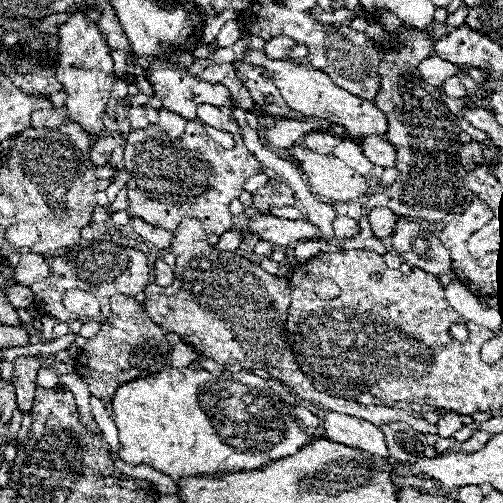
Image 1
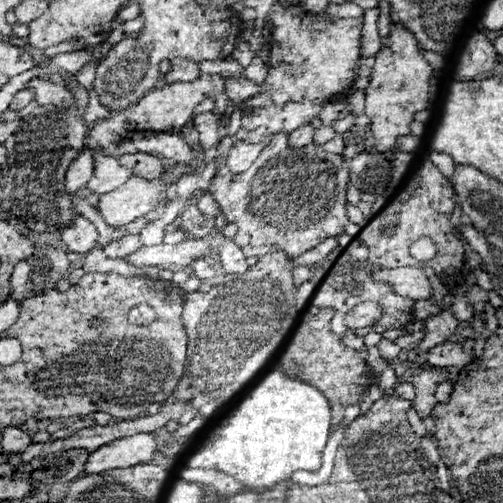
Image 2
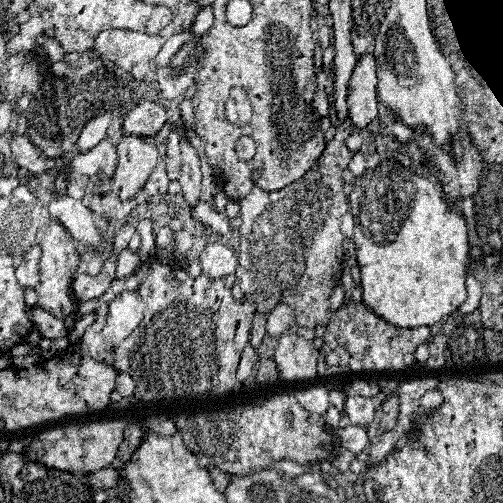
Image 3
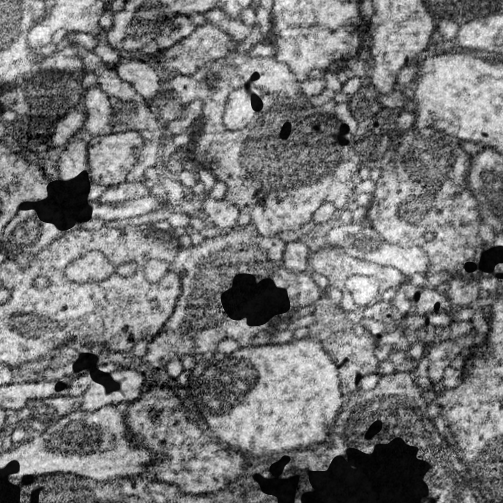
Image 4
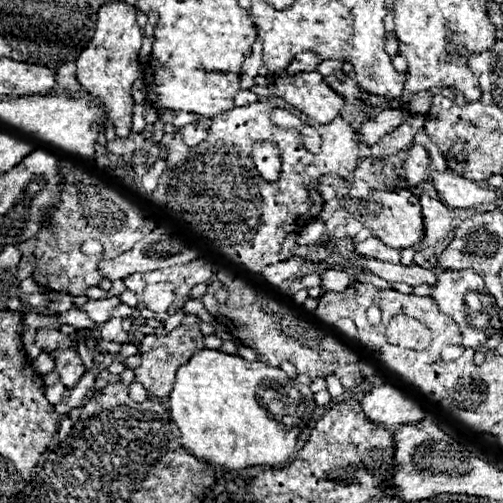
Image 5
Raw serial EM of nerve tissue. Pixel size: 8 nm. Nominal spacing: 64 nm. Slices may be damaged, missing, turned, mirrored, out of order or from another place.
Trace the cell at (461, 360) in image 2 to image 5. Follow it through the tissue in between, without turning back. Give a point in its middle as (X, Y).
(46, 339)

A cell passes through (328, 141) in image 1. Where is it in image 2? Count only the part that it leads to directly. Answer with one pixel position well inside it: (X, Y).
(147, 166)

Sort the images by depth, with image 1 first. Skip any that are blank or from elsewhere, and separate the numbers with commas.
1, 2, 3, 4, 5

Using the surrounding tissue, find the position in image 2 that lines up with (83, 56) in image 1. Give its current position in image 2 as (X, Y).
(398, 87)

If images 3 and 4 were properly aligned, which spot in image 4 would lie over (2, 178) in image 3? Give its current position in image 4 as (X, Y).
(94, 24)

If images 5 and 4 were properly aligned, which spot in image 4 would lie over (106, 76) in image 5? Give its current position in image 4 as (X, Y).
(403, 28)

